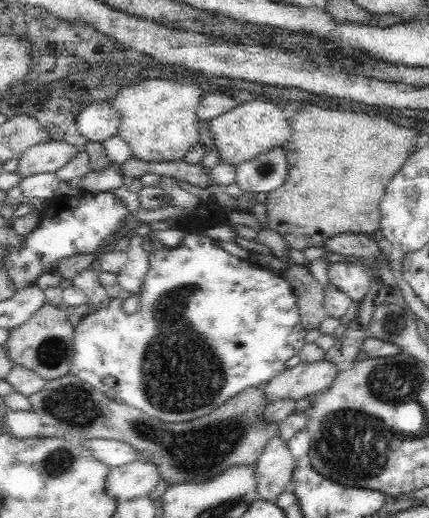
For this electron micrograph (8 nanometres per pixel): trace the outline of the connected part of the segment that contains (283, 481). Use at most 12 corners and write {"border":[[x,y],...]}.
{"border":[[272,437],[254,467],[257,497],[275,502],[295,460]]}

